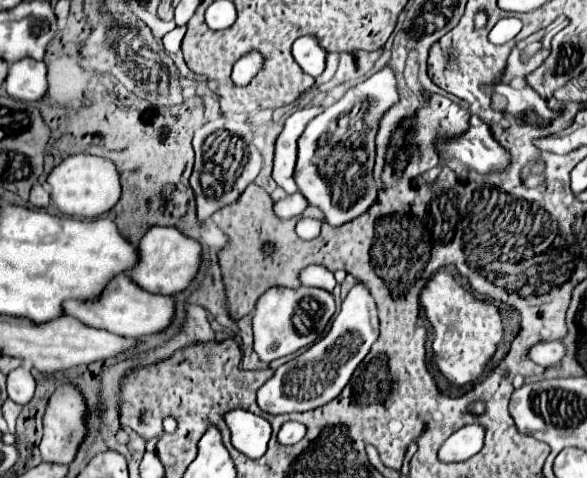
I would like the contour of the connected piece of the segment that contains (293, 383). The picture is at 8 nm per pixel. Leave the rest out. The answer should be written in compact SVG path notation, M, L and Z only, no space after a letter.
M357 283L349 295L343 299L341 311L335 315L333 325L321 341L311 345L305 353L295 357L293 361L281 365L271 379L263 383L263 401L257 401L261 411L265 413L303 413L317 409L329 401L333 401L343 387L349 383L351 375L371 351L371 345L379 337L379 315L377 303L371 291Z

